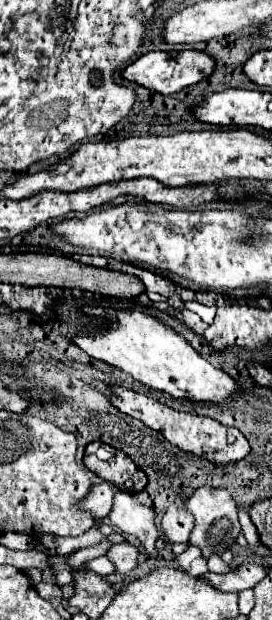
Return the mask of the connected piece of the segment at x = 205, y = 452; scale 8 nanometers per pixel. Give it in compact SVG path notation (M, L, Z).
M107 385L109 387L109 399L111 403L115 403L115 407L119 411L123 411L125 415L143 421L147 427L151 427L153 431L159 431L171 445L189 451L197 457L205 457L211 463L217 465L227 465L227 463L235 463L239 459L243 459L245 455L249 455L249 443L243 437L243 433L235 427L225 427L219 425L215 419L211 417L203 417L203 415L195 415L195 413L183 413L183 411L175 411L147 395L141 395L137 391L131 391L127 387L121 385Z

